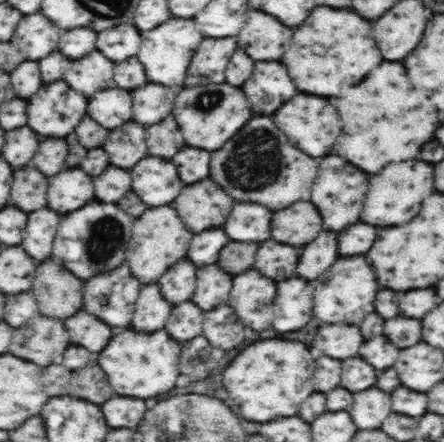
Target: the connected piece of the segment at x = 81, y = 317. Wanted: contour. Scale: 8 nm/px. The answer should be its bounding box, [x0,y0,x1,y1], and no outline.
[64,312,112,352]

